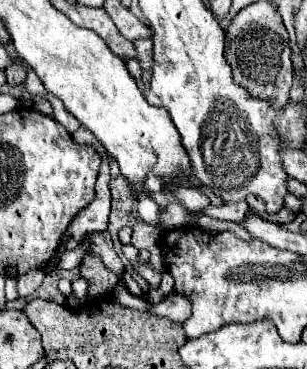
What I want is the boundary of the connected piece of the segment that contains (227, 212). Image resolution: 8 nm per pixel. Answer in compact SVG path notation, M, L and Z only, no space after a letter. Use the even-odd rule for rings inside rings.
M240 201L240 203L226 203L222 207L206 207L204 209L206 215L210 217L216 217L216 219L222 219L222 221L242 221L242 217L246 215L248 211L248 203L246 201Z

